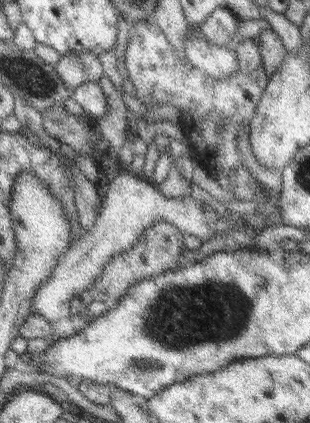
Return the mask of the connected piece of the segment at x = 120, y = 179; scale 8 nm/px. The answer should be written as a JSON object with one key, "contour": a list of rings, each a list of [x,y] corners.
{"contour":[[[121,169],[109,184],[101,184],[100,209],[94,227],[90,227],[87,231],[82,230],[80,238],[77,241],[73,240],[69,247],[58,255],[47,279],[35,288],[30,303],[30,313],[40,315],[51,323],[70,318],[70,301],[85,293],[89,284],[93,283],[102,272],[103,264],[112,255],[135,246],[142,230],[152,223],[158,221],[168,223],[176,227],[181,235],[192,235],[201,243],[215,237],[221,224],[216,226],[205,223],[205,217],[202,217],[204,209],[199,201],[190,196],[181,199],[165,198],[140,175]]]}

